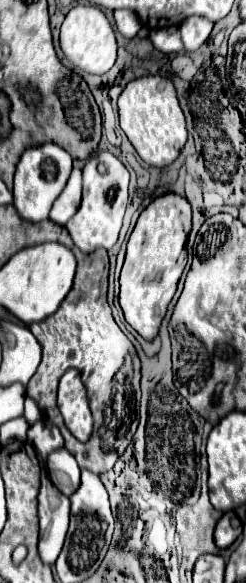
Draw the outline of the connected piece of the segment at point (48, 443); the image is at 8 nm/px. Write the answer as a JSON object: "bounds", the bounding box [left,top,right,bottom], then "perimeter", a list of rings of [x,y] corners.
{"bounds":[27,419,64,463],"perimeter":[[[40,419],[38,423],[44,423],[40,427],[30,425],[30,431],[27,432],[27,439],[32,440],[34,451],[38,455],[38,459],[44,463],[46,457],[54,451],[64,447],[64,439],[58,431],[58,427],[54,427],[52,423],[48,423],[48,419]]]}

